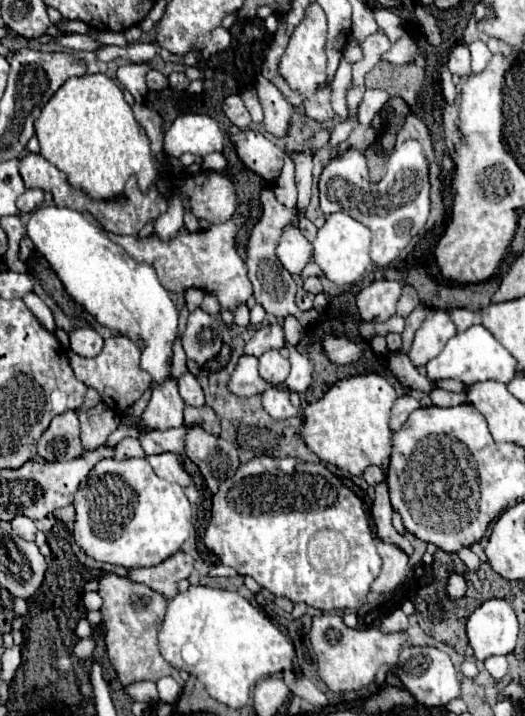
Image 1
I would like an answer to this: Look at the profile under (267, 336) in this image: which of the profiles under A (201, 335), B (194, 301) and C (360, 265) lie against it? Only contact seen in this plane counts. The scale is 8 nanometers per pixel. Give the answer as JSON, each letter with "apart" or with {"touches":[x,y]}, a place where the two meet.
{"A":"apart","B":"apart","C":"apart"}

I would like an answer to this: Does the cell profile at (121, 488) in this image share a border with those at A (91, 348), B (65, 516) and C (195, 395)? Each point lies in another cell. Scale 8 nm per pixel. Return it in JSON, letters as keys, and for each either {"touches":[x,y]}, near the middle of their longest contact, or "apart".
{"A":"apart","B":{"touches":[75,517]},"C":"apart"}

